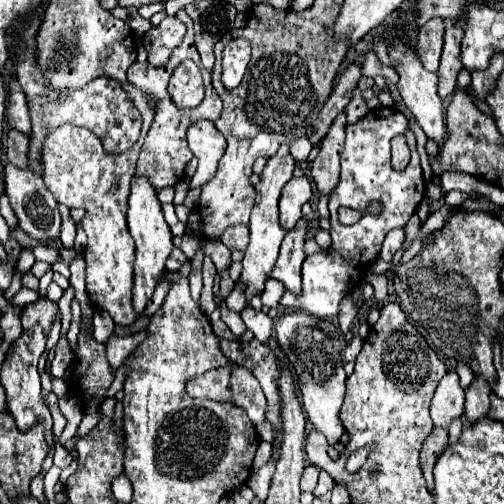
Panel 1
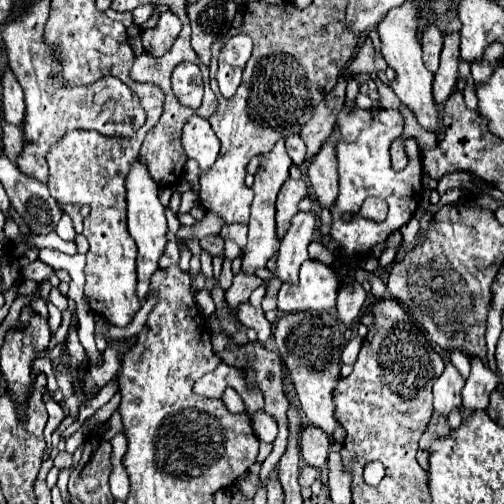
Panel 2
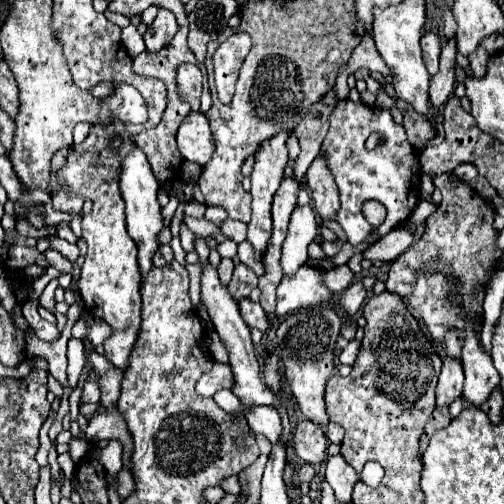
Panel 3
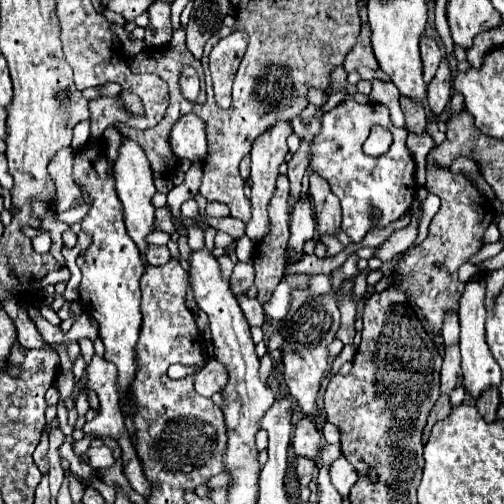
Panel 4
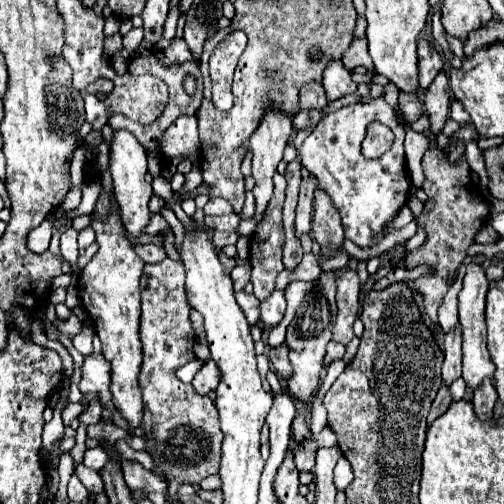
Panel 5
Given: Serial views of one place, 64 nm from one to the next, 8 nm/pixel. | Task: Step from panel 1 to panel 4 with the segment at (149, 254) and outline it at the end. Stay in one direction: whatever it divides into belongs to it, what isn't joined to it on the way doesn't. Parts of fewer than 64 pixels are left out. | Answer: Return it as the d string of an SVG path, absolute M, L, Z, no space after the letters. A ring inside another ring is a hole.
M124 138L122 140L122 146L120 146L120 154L114 162L114 176L116 176L116 192L118 192L118 198L124 206L124 222L126 222L126 230L130 234L130 238L134 240L134 244L138 246L140 250L140 256L146 264L146 250L148 250L148 242L146 242L146 236L154 232L154 222L156 222L156 208L152 204L152 198L156 194L156 186L154 186L154 176L152 176L152 168L150 168L150 162L144 154L144 150L130 138Z

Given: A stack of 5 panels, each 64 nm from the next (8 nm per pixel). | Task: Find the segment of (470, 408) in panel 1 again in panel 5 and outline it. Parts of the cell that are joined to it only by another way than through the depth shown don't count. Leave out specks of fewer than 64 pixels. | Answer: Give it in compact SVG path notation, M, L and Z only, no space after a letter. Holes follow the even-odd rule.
M470 264L468 272L464 276L464 286L458 294L458 312L460 312L460 328L462 328L462 336L464 336L464 344L462 344L462 378L466 380L466 384L474 390L476 384L480 384L480 380L492 378L496 372L496 366L492 364L492 358L488 356L488 348L486 348L486 340L484 340L484 308L486 308L486 292L488 292L488 280L486 274L482 270L482 266Z

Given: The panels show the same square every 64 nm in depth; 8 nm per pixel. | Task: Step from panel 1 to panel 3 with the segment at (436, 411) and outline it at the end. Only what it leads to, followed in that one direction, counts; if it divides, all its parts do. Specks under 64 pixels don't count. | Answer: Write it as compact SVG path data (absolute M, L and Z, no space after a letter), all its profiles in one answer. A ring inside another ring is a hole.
M446 356L436 386L436 406L450 406L454 400L458 400L462 396L462 384L464 384L464 370L460 362Z

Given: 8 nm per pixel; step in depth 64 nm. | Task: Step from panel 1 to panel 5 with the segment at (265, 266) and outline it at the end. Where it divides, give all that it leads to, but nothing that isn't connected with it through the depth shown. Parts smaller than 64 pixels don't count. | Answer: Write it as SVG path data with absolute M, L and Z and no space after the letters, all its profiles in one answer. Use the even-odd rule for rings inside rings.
M268 110L262 124L258 126L258 130L252 134L250 138L250 150L252 150L252 176L256 180L256 186L254 186L254 198L256 198L256 212L252 218L248 220L242 220L240 226L238 226L238 233L244 236L252 236L252 232L256 232L256 224L260 224L260 220L264 218L264 212L266 212L266 206L272 198L272 176L276 174L276 166L278 162L282 160L284 156L284 148L288 144L288 136L292 134L292 120L290 116L282 114L282 112L274 112L274 110Z

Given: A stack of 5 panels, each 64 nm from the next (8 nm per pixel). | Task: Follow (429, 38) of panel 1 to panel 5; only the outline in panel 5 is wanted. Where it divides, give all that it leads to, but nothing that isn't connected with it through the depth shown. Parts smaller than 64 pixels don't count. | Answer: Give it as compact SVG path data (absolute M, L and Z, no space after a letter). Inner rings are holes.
M418 40L418 68L420 68L420 88L428 88L436 74L442 70L444 60L428 40Z

